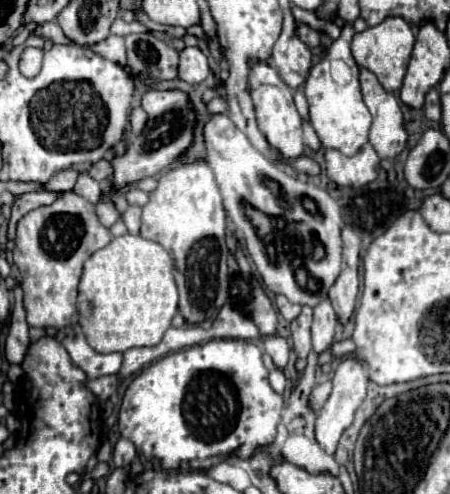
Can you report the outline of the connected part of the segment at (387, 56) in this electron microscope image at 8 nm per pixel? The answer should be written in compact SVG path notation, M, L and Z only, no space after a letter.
M388 17L376 27L368 27L362 33L354 33L352 57L360 67L372 71L386 91L398 91L406 75L406 65L408 65L412 47L414 47L414 33L410 25L402 17Z

